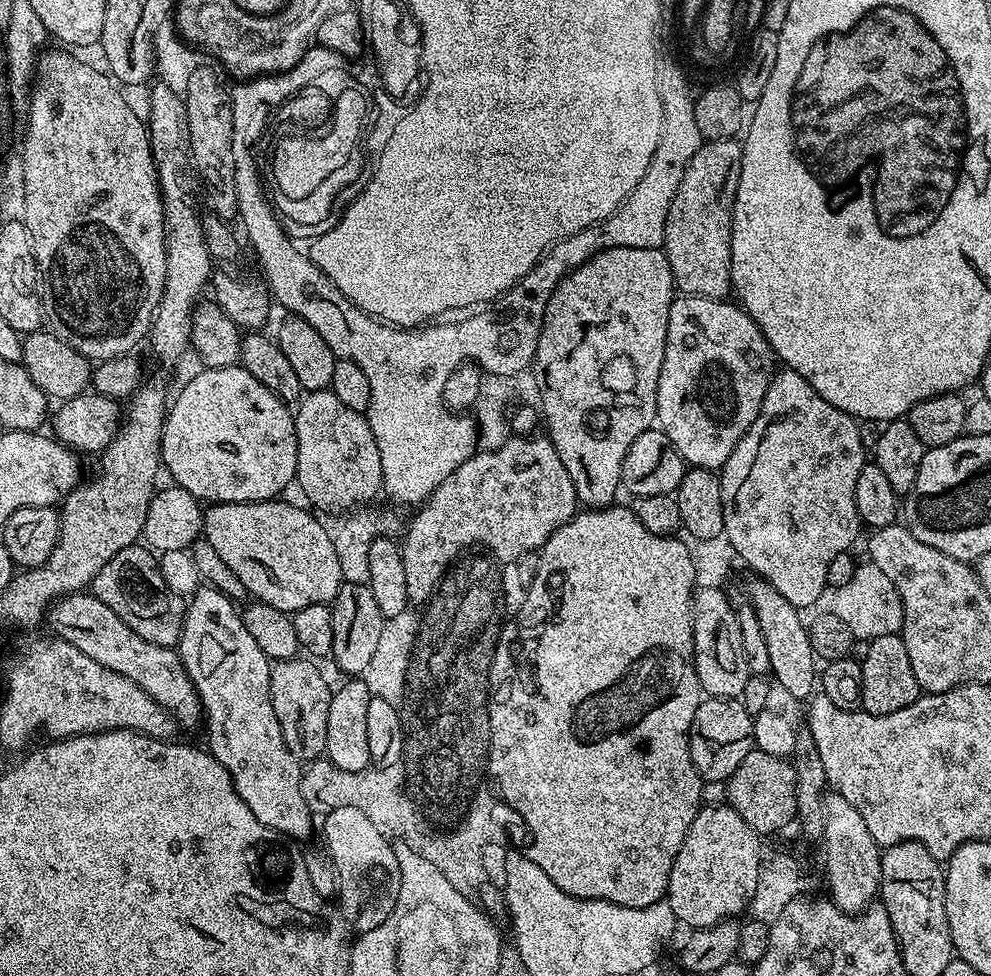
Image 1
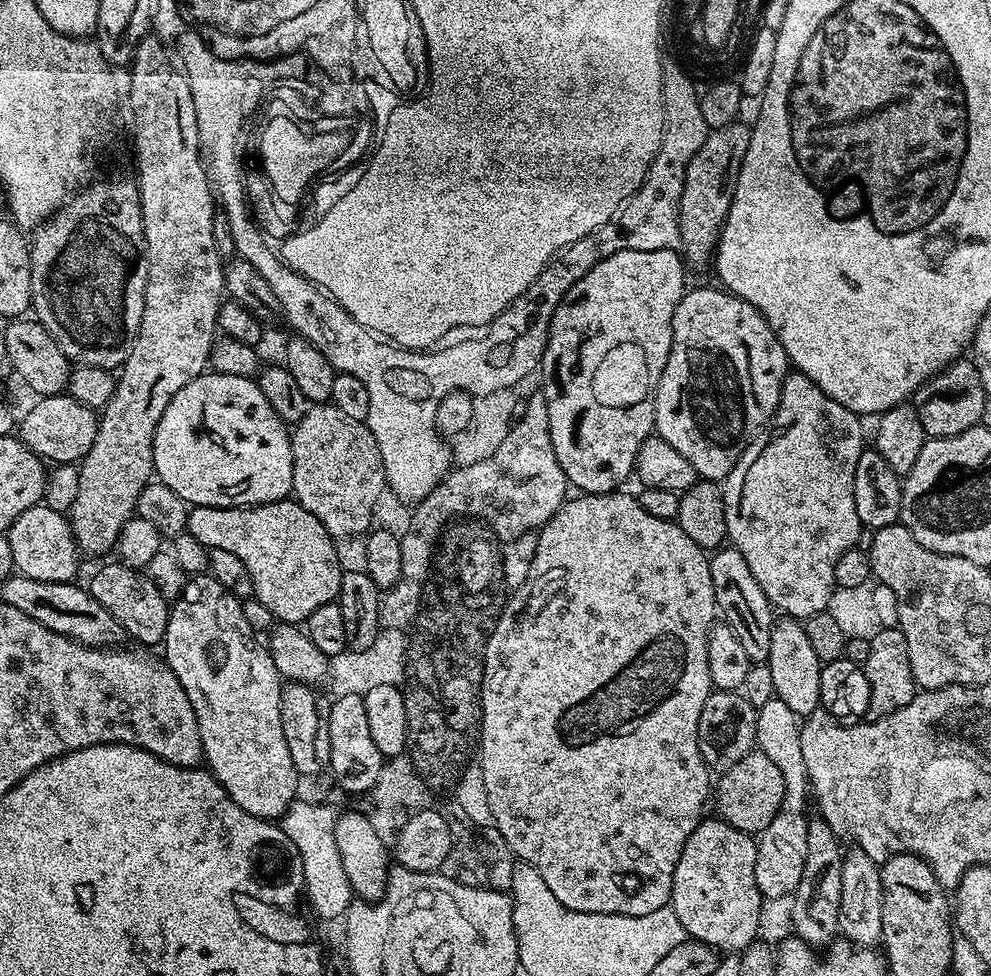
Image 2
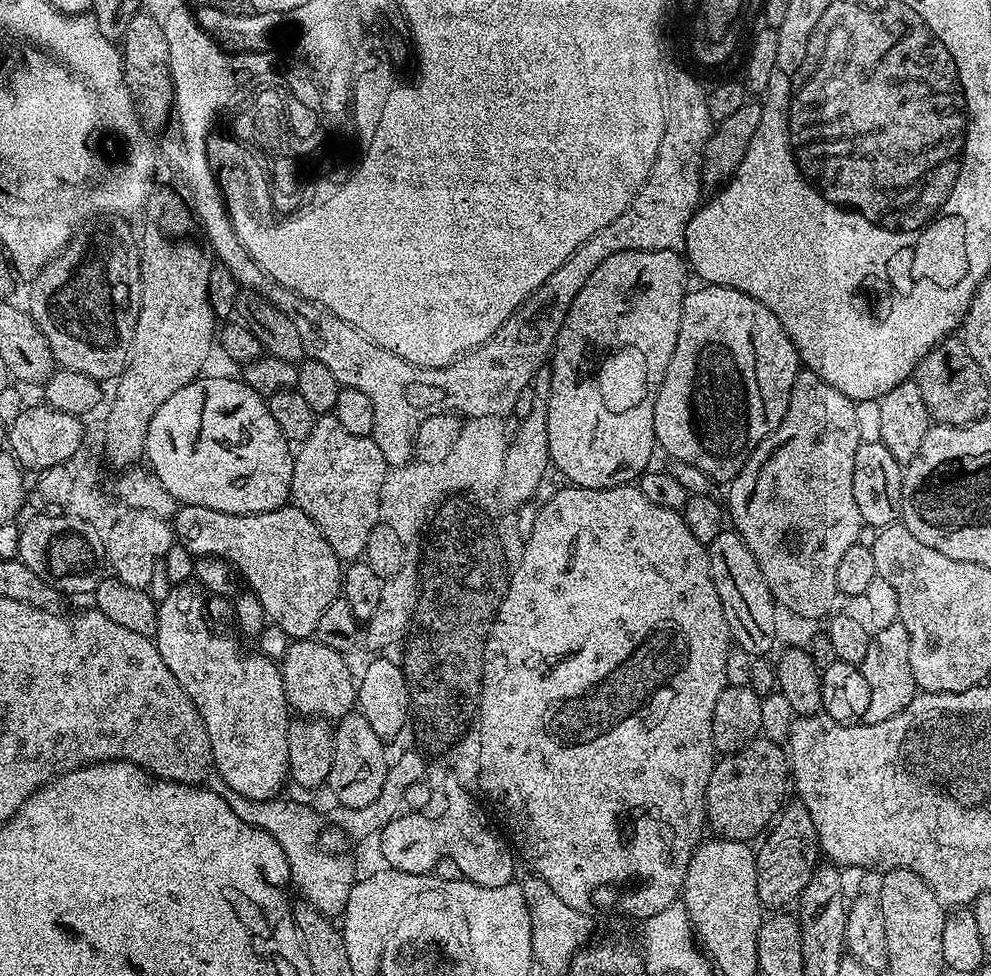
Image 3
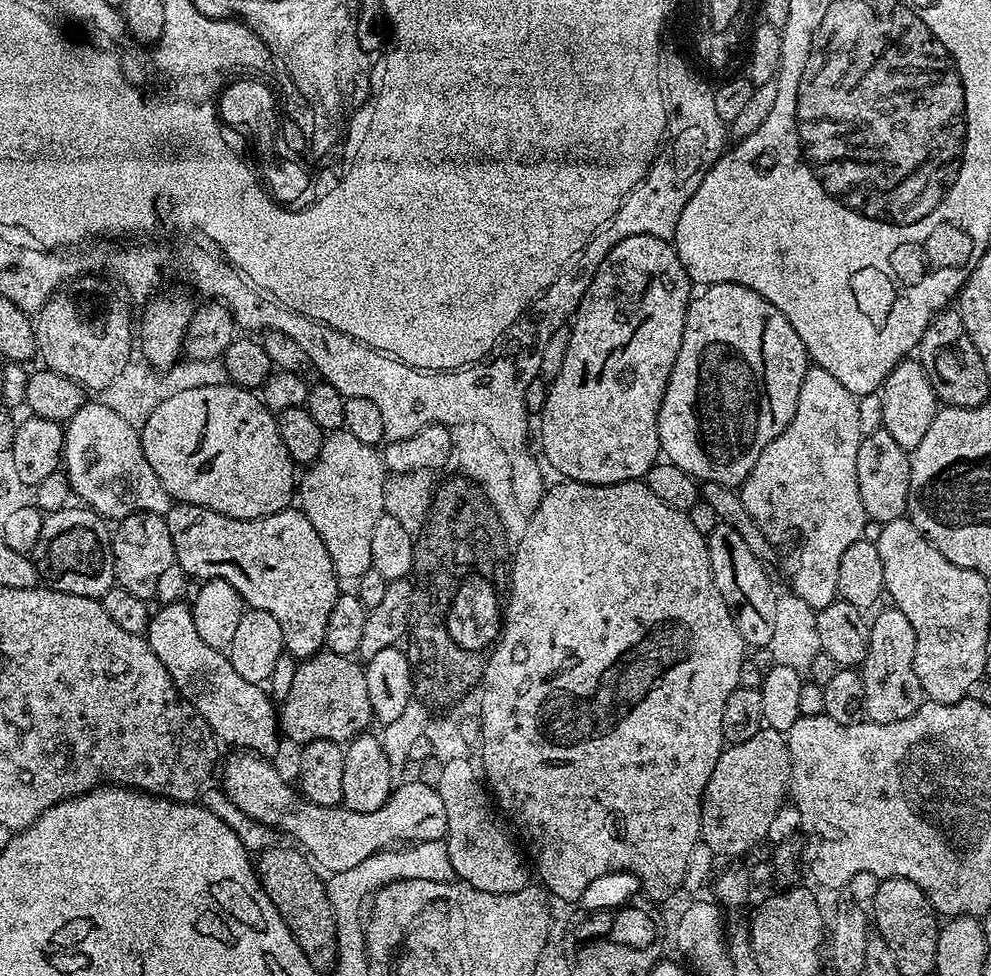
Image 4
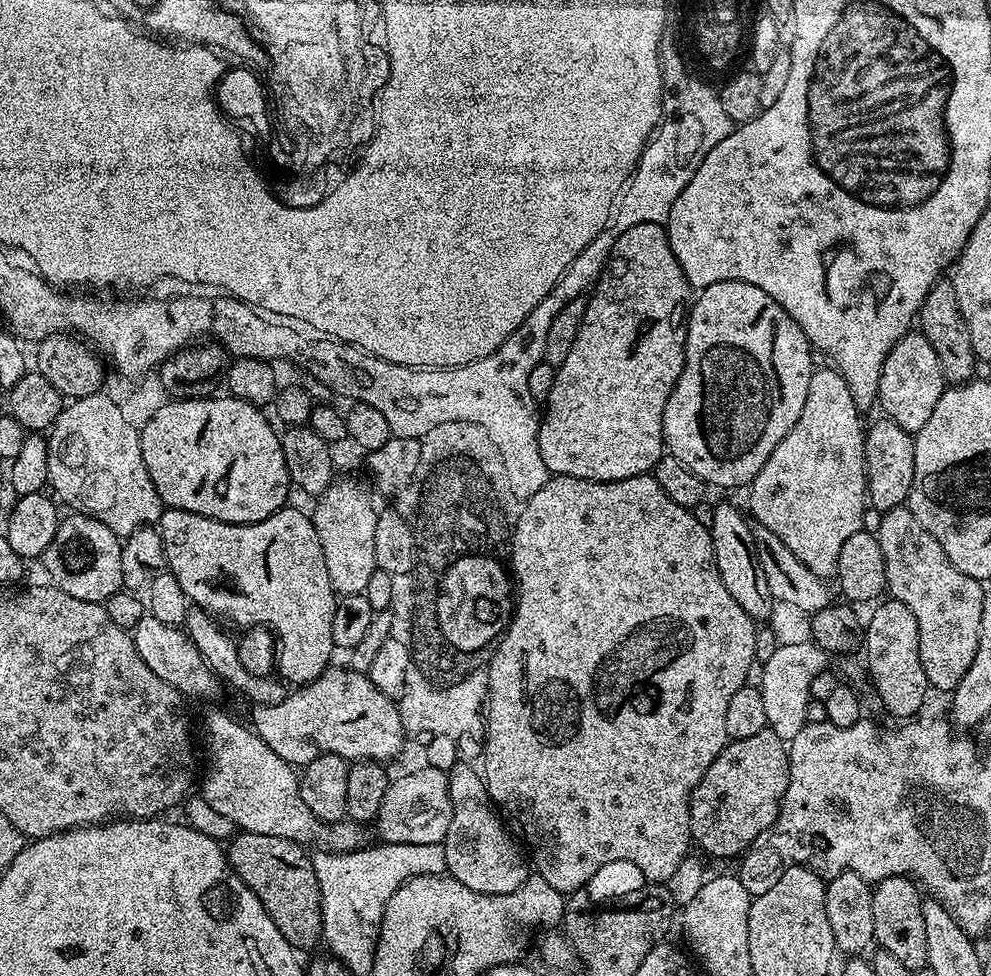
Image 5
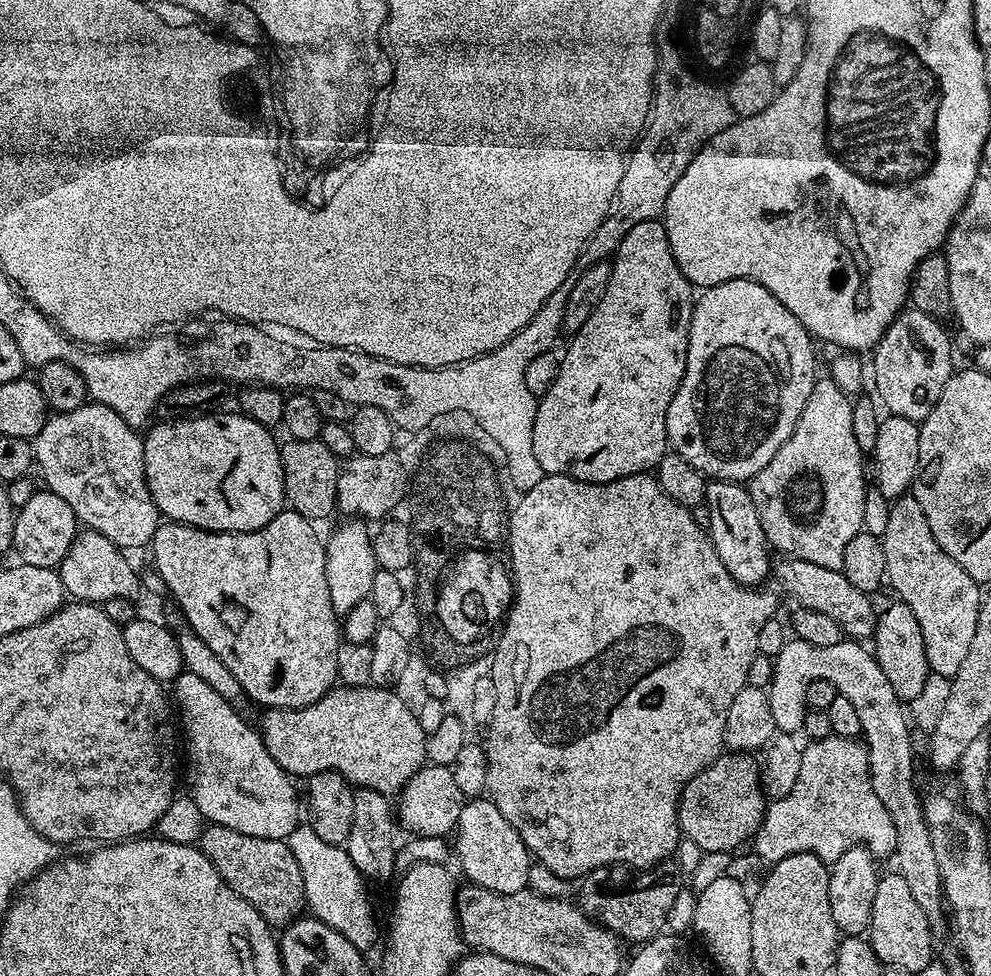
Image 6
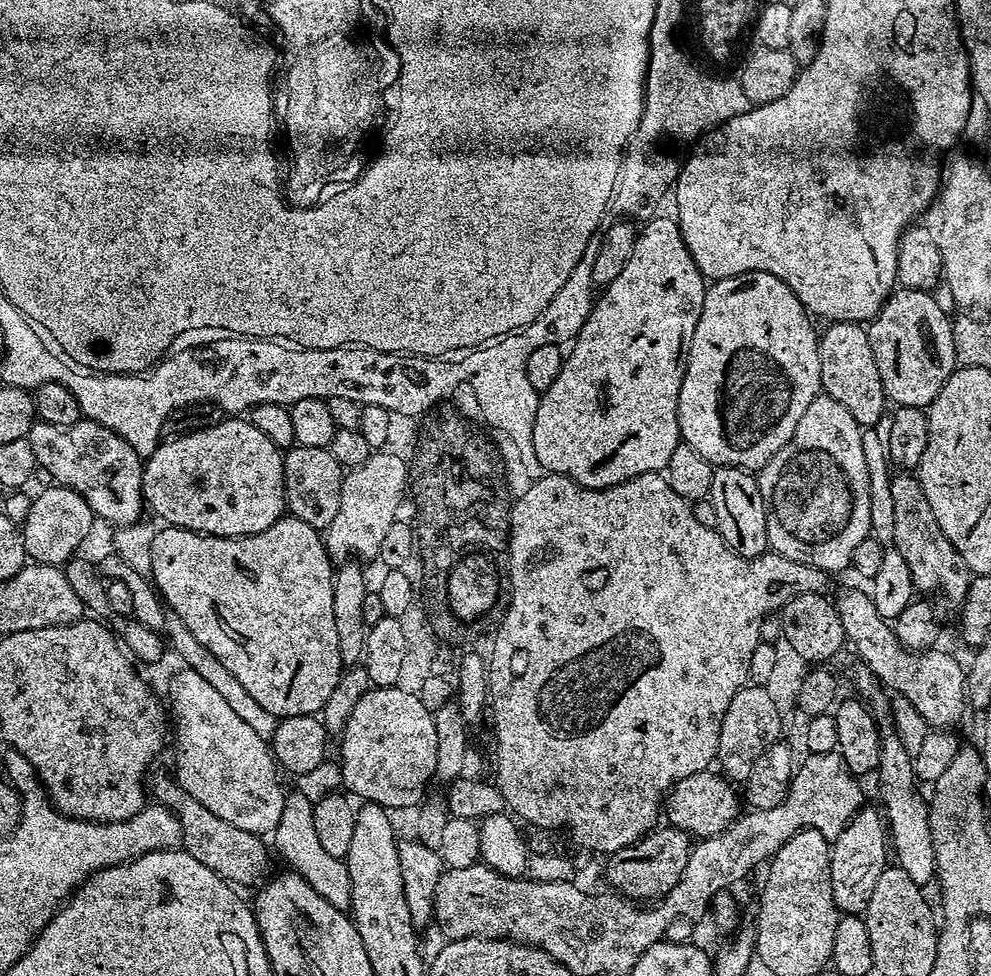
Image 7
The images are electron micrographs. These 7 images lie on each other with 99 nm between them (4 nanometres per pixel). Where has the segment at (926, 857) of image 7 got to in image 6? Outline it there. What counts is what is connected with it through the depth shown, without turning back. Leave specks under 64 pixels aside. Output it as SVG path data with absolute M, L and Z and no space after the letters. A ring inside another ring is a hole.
M841 638L834 646L810 646L805 640L789 639L774 658L772 680L766 689L770 714L774 714L777 733L799 733L804 727L807 688L815 680L825 680L834 686L838 696L854 702L867 744L872 789L886 814L890 814L896 831L894 871L910 885L918 907L926 914L933 937L940 938L947 928L949 931L950 920L946 915L944 883L938 874L938 861L934 859L934 846L924 817L922 794L916 790L916 752L912 749L912 732L904 717L905 705L898 694L894 694L894 686L890 686L890 678L882 674L875 655L864 647L861 641L851 638Z

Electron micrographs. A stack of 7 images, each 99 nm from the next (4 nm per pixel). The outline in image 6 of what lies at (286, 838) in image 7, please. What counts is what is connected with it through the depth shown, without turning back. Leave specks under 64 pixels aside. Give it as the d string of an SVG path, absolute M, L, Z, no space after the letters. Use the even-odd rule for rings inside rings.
M298 824L286 843L302 871L305 903L311 915L337 930L360 951L367 951L376 938L376 920L372 904L367 899L367 883L350 861L347 849L323 842L310 824Z

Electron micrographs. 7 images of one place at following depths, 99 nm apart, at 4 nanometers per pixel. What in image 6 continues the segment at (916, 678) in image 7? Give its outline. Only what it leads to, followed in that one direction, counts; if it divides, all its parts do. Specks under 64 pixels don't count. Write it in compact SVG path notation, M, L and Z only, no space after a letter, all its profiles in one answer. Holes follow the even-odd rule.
M781 555L780 561L774 564L774 580L784 587L788 596L797 600L800 608L818 610L818 614L826 614L826 618L834 618L838 622L841 633L845 637L867 641L876 631L877 609L872 609L873 597L869 593L858 590L846 578L841 570L830 570L826 566L814 566L814 562L799 560L793 556Z

